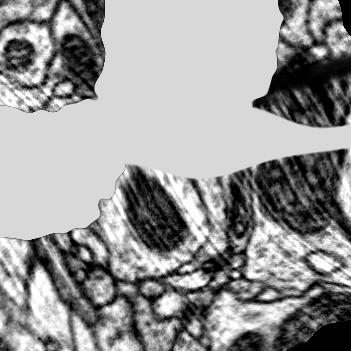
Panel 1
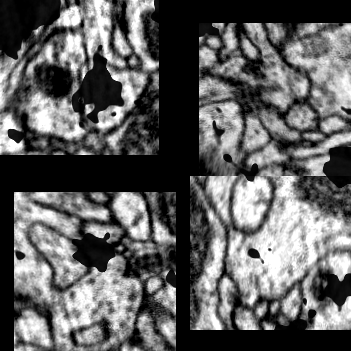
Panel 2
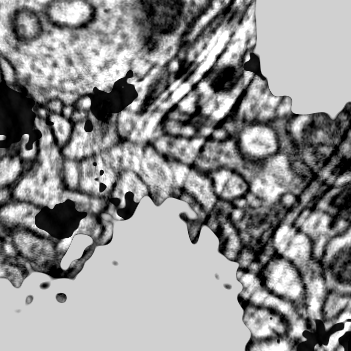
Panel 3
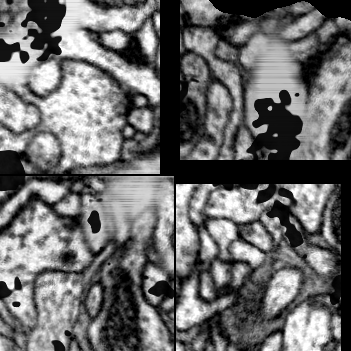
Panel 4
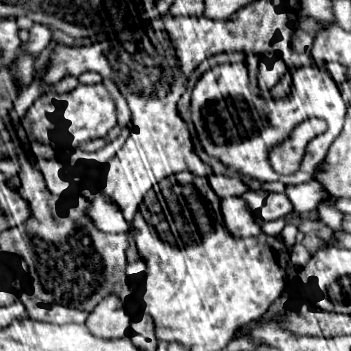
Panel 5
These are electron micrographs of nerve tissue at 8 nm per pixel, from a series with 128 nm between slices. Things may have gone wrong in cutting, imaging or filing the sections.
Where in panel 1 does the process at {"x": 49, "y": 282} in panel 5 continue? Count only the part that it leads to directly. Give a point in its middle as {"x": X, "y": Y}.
{"x": 158, "y": 340}

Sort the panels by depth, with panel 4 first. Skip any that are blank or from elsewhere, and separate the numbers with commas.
4, 3, 2, 1, 5

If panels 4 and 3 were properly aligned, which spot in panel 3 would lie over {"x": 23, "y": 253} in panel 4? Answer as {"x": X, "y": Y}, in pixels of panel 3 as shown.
{"x": 239, "y": 36}

